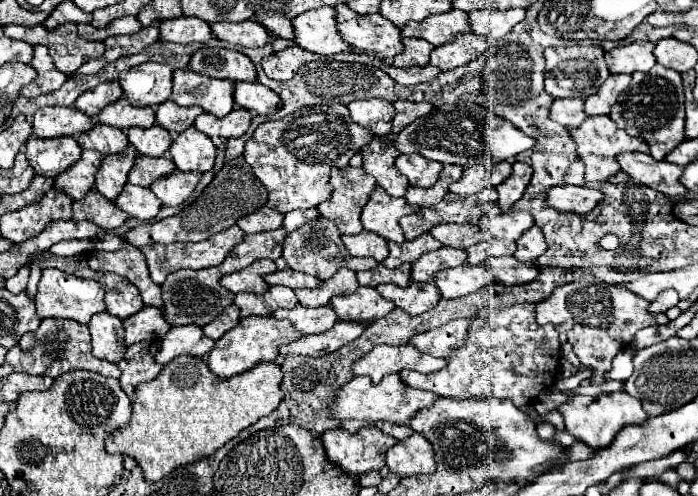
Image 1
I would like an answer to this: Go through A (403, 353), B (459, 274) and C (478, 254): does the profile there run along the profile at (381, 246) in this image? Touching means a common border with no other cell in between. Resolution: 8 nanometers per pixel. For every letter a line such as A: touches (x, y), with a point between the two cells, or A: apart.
A: apart
B: apart
C: apart

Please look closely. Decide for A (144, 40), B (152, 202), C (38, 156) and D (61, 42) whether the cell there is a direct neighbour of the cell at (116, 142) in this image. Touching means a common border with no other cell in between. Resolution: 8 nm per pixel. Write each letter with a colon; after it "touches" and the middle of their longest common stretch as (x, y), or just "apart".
A: apart
B: apart
C: touches (78, 144)
D: apart

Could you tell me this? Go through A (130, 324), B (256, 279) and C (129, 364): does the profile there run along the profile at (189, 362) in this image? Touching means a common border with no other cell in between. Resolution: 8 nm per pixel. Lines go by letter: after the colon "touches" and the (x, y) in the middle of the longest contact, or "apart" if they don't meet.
A: apart
B: apart
C: touches (153, 379)

